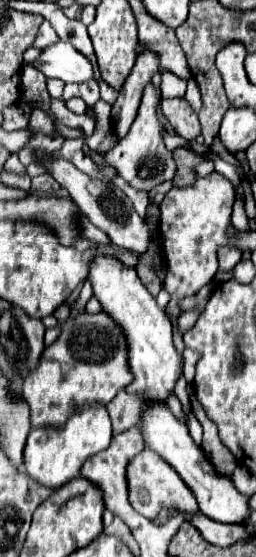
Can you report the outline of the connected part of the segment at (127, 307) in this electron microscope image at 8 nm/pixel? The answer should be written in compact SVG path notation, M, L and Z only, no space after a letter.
M98 256L90 264L88 280L94 286L94 296L100 300L104 312L108 312L118 326L122 326L128 338L128 362L134 372L134 382L126 388L144 398L144 402L162 402L174 394L174 386L182 374L182 358L172 344L172 324L166 312L158 306L156 298L144 288L136 270L126 268L122 262Z

